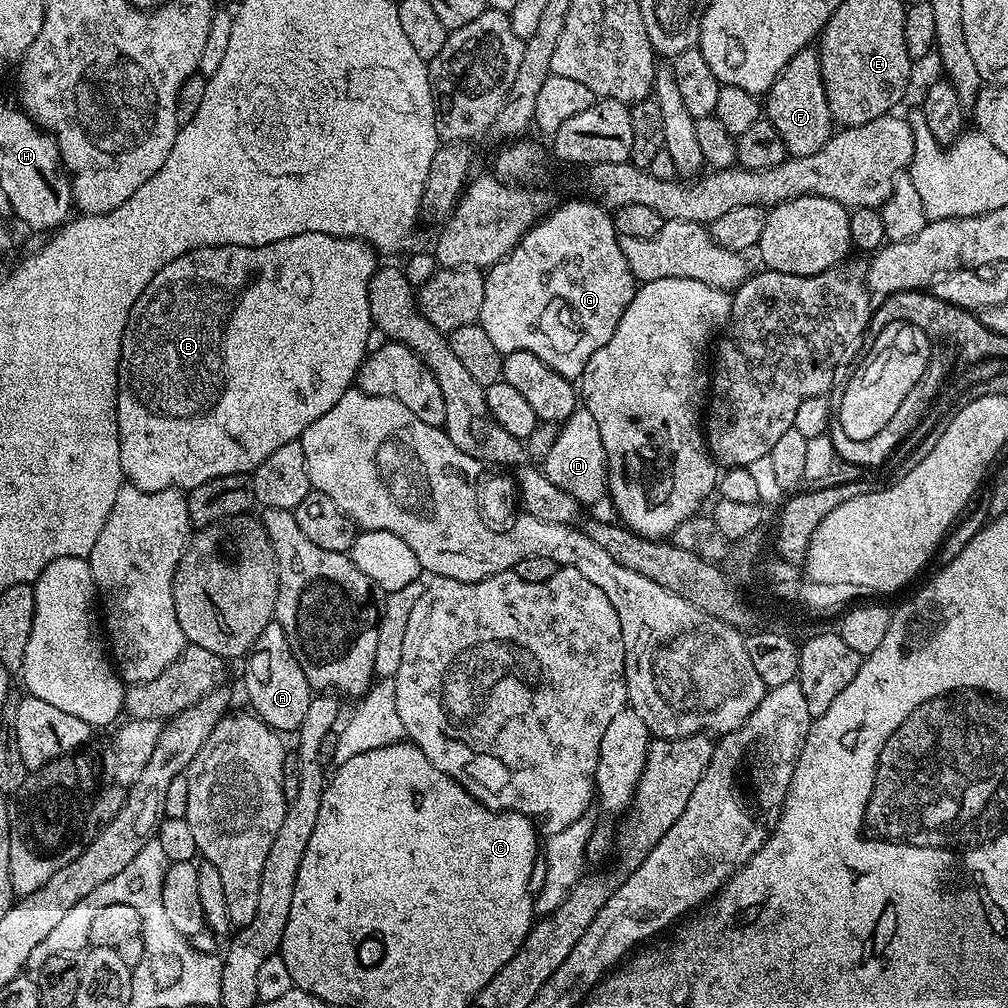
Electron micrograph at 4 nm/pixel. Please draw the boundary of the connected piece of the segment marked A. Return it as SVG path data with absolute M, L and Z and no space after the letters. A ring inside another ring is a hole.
M270 623L262 634L258 634L246 663L244 688L252 703L251 711L275 732L295 733L302 726L302 718L306 718L306 710L310 710L314 689L306 682L306 674L302 674L302 666L298 666L298 658L294 658L294 650L290 650L290 642L286 642L286 634L280 624Z

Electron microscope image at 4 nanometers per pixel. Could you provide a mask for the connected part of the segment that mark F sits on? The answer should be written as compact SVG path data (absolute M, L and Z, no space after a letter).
M815 47L803 48L786 62L778 79L768 87L766 99L762 104L763 111L774 130L778 130L778 138L782 138L789 157L806 157L826 146L834 131L834 121L824 93L820 54Z

